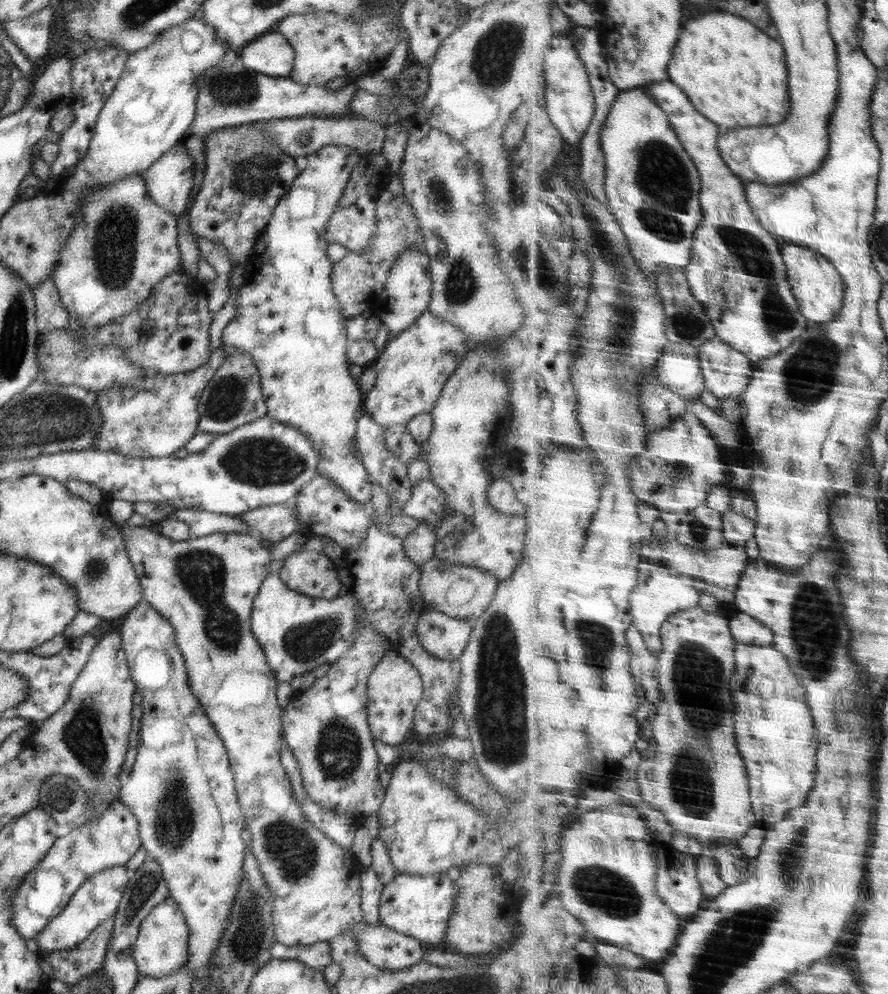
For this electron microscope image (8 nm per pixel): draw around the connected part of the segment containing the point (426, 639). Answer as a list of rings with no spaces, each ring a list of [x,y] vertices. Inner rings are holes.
[[[428,608],[418,618],[415,633],[430,654],[454,661],[466,648],[472,629],[472,623]]]

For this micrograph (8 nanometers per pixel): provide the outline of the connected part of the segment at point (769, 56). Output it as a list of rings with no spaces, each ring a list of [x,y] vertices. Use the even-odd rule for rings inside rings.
[[[710,12],[702,18],[692,20],[682,32],[677,50],[670,63],[670,80],[678,87],[686,88],[698,111],[706,112],[710,120],[722,124],[726,130],[748,128],[750,126],[768,127],[786,122],[790,116],[793,98],[790,98],[789,61],[786,62],[787,50],[785,45],[768,36],[760,28],[756,28],[750,20],[742,16],[734,16],[730,12]]]

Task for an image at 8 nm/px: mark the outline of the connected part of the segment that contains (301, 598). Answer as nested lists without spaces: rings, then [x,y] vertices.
[[[268,574],[253,598],[251,631],[266,655],[277,682],[290,684],[296,675],[321,664],[332,664],[352,646],[355,632],[368,620],[361,601],[348,592],[332,600],[314,598],[289,590],[278,582],[278,574]]]

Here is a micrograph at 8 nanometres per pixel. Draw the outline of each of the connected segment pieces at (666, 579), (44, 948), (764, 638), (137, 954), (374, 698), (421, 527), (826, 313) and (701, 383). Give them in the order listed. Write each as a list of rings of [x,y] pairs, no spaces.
[[[646,559],[641,564],[641,583],[631,596],[634,626],[642,631],[648,648],[659,657],[665,650],[664,624],[670,619],[670,616],[684,612],[686,608],[700,607],[701,594],[695,588],[694,580],[689,575],[676,576],[668,568]]]
[[[126,866],[106,868],[90,876],[70,897],[68,904],[35,936],[37,953],[68,950],[86,940],[105,920],[114,919],[131,873]]]
[[[741,612],[731,619],[732,631],[737,644],[752,644],[766,646],[774,644],[775,632],[773,628],[764,625],[758,618]]]
[[[172,897],[156,904],[140,923],[138,936],[132,948],[137,972],[142,976],[154,978],[162,978],[178,972],[188,960],[188,935],[189,928],[183,912]]]
[[[388,651],[372,669],[367,686],[367,721],[374,740],[378,739],[392,746],[404,742],[406,734],[414,729],[415,710],[424,692],[416,667],[396,651]]]
[[[420,523],[411,533],[403,537],[406,557],[416,565],[434,559],[434,545],[437,541],[435,536],[432,528]]]
[[[785,242],[781,249],[789,268],[790,282],[793,284],[795,295],[801,303],[806,318],[816,323],[836,321],[844,308],[847,289],[847,284],[837,265],[824,256],[823,252],[818,252],[807,245],[800,246],[794,242]]]
[[[690,344],[681,345],[683,354],[668,352],[666,356],[662,356],[657,374],[661,382],[674,389],[674,392],[686,397],[688,401],[695,400],[707,389],[699,350]]]

